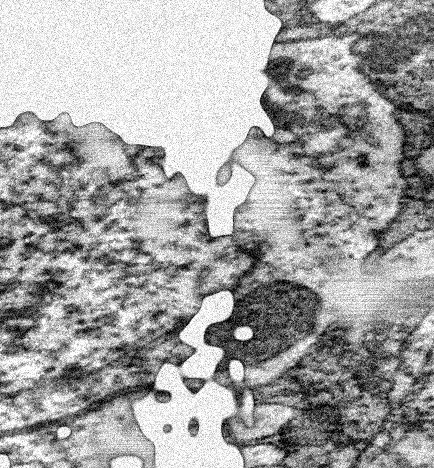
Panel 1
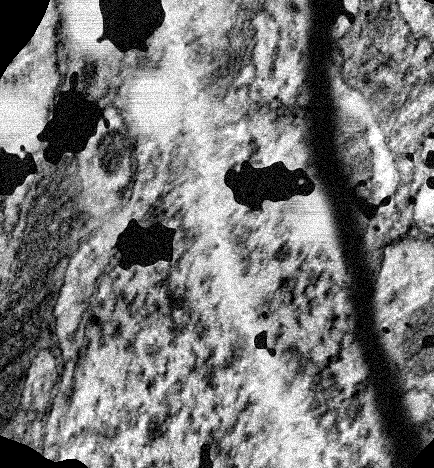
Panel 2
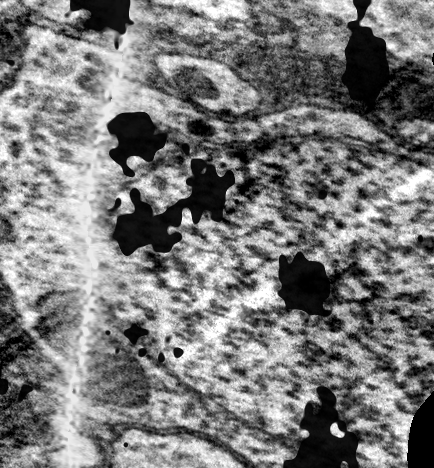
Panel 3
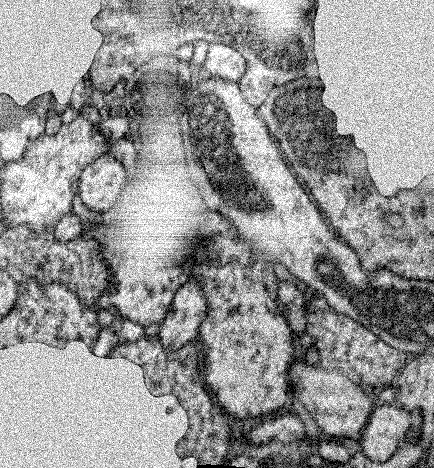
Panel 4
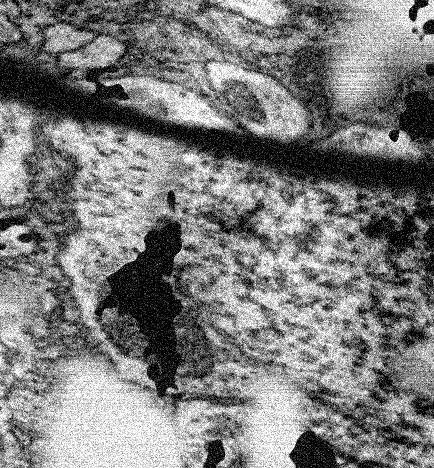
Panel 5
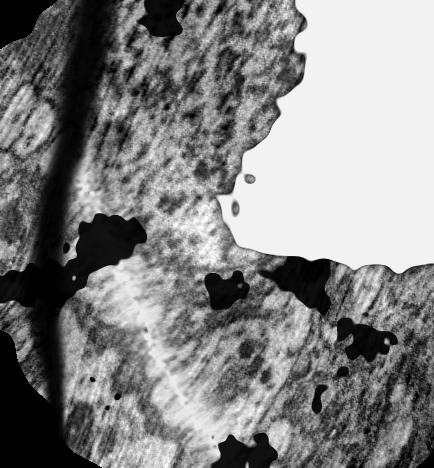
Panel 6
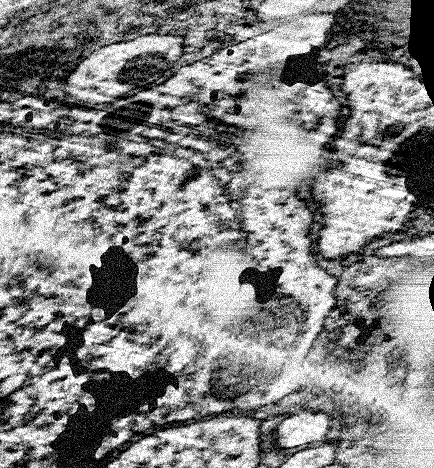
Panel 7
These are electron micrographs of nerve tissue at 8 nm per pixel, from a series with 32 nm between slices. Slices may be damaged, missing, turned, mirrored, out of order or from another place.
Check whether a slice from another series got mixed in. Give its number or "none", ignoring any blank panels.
4

